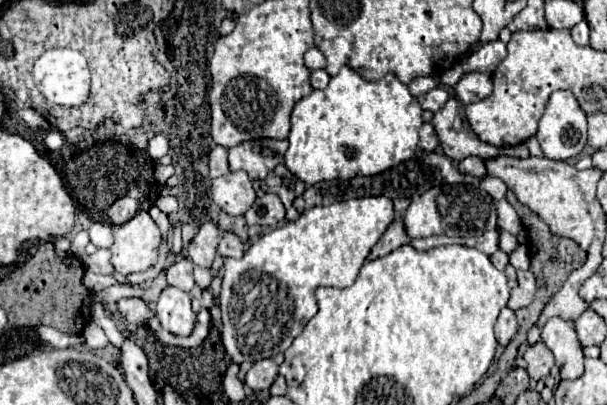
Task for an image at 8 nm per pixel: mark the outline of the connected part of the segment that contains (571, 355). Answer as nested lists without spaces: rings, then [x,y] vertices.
[[[560,317],[548,319],[542,329],[542,341],[554,353],[562,379],[576,379],[584,373],[582,345],[570,321],[564,321]]]

